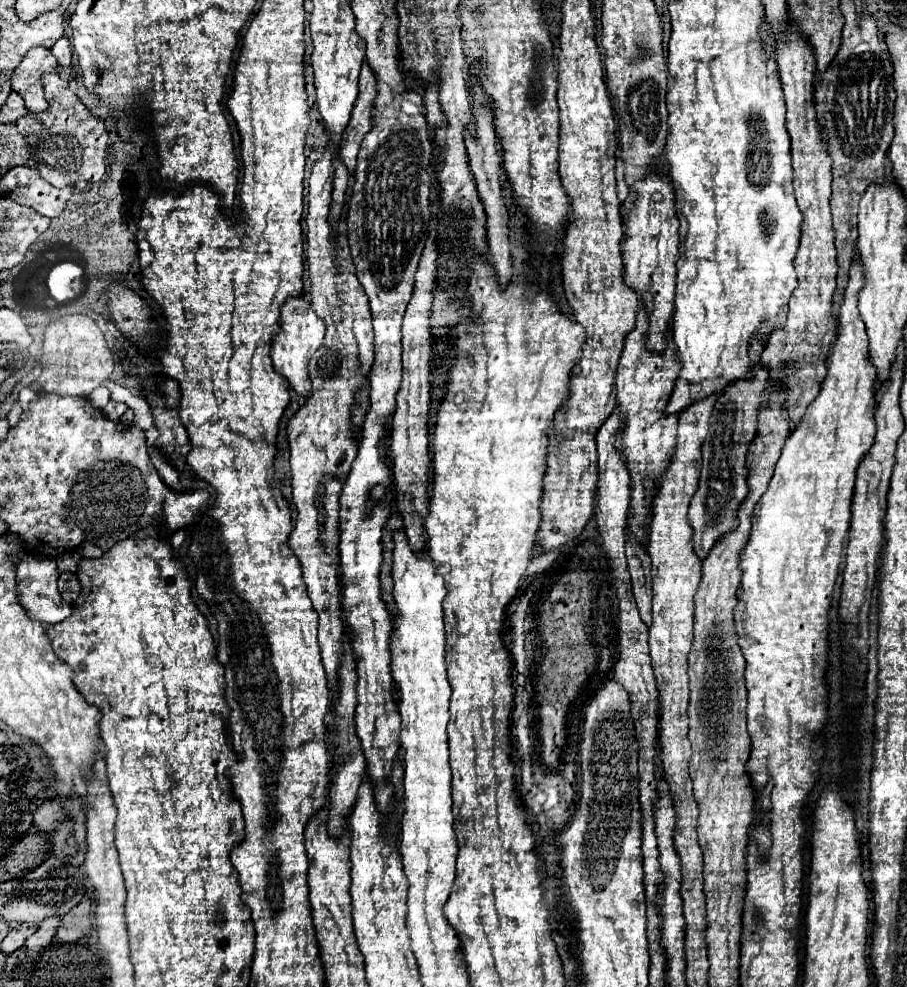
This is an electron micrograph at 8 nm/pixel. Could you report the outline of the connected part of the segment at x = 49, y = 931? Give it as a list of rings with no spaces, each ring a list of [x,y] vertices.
[[[57,917],[45,919],[39,925],[39,929],[25,941],[25,945],[23,945],[25,951],[27,953],[37,953],[37,951],[41,951],[41,947],[49,945],[51,939],[53,939],[53,935],[55,935],[55,931],[57,931],[57,927],[59,927],[59,919]]]

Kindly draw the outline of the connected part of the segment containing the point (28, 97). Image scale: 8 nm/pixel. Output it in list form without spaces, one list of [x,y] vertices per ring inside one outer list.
[[[35,47],[23,57],[19,67],[13,71],[12,90],[23,97],[25,107],[31,113],[41,113],[43,109],[47,109],[47,101],[43,97],[41,75],[55,73],[57,69],[59,65],[57,65],[57,59],[51,55],[51,51],[43,47]]]

